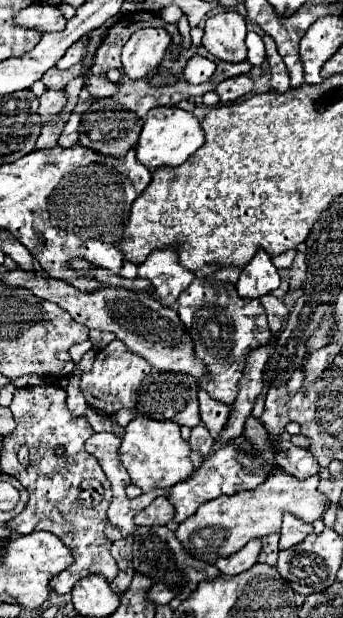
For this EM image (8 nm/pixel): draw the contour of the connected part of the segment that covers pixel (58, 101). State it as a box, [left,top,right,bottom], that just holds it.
[37,90,67,124]

